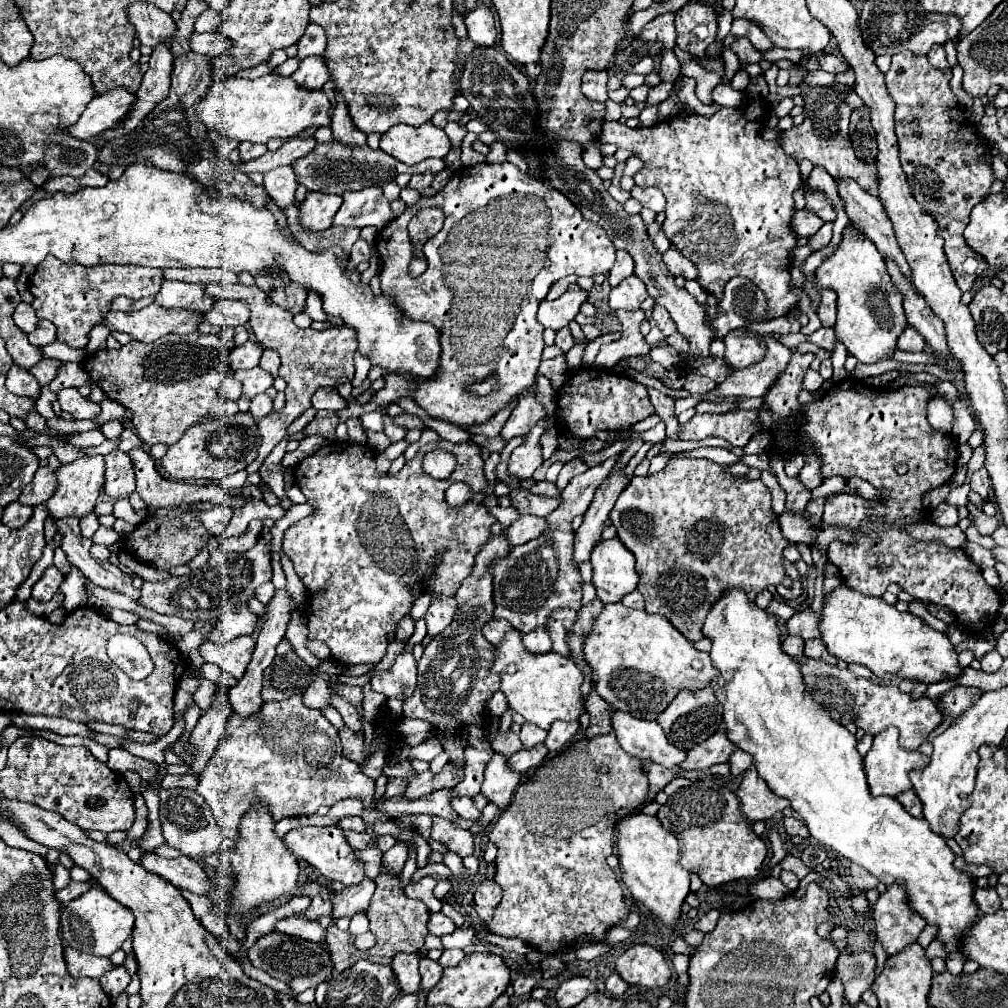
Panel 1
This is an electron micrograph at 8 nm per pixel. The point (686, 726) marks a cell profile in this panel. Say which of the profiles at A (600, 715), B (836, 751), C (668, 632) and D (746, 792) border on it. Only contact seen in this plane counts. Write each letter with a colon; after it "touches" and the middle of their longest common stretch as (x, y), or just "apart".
A: apart
B: touches (720, 703)
C: touches (676, 695)
D: apart

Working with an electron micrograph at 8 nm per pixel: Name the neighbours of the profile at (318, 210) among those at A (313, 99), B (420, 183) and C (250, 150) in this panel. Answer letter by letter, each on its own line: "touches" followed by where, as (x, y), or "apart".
A: apart
B: apart
C: apart

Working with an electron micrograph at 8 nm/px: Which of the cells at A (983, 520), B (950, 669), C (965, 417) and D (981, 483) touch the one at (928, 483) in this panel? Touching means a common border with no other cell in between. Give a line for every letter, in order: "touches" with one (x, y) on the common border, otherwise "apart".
A: apart
B: touches (860, 591)
C: touches (954, 439)
D: apart

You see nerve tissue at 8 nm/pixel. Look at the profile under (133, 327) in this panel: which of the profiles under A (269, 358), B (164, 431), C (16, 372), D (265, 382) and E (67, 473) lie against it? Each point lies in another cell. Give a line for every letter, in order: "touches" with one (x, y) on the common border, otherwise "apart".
A: apart
B: touches (162, 336)
C: apart
D: apart
E: apart

